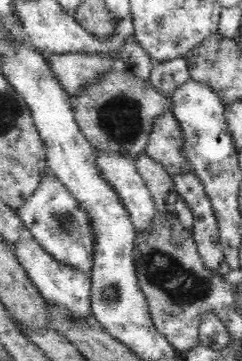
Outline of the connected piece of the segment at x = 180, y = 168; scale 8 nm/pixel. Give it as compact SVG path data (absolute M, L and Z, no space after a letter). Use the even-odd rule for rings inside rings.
M167 110L154 119L143 153L164 165L167 173L173 176L193 173L182 151L183 140L181 126L172 110Z

